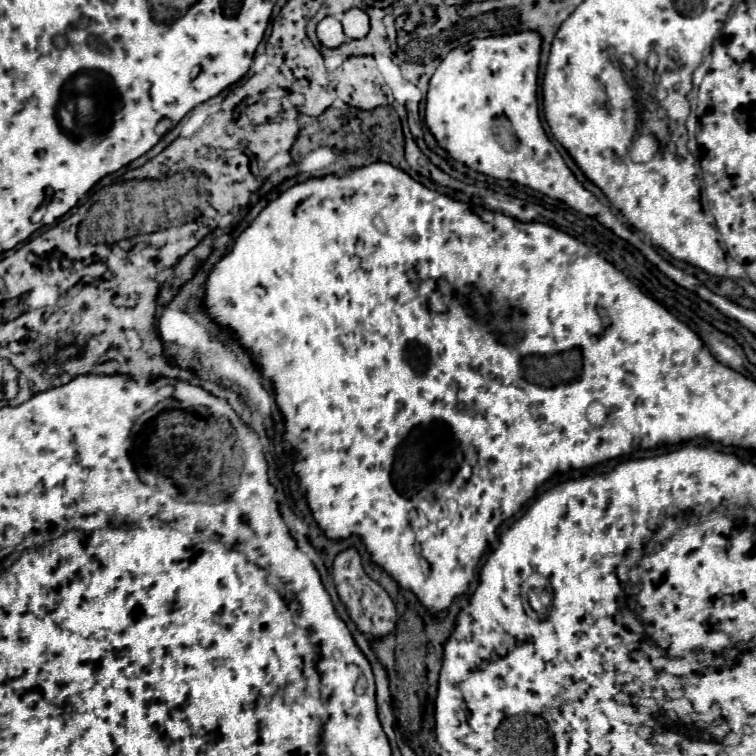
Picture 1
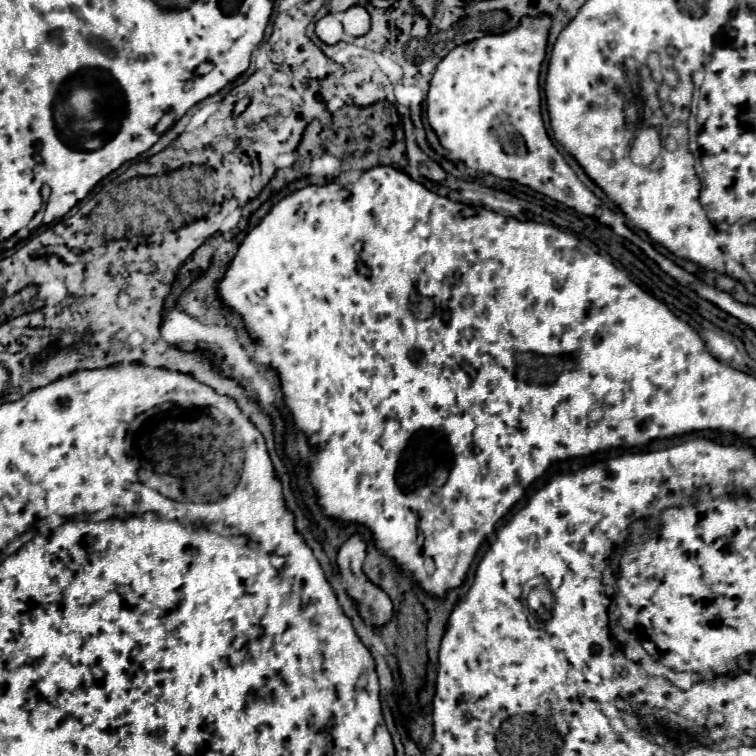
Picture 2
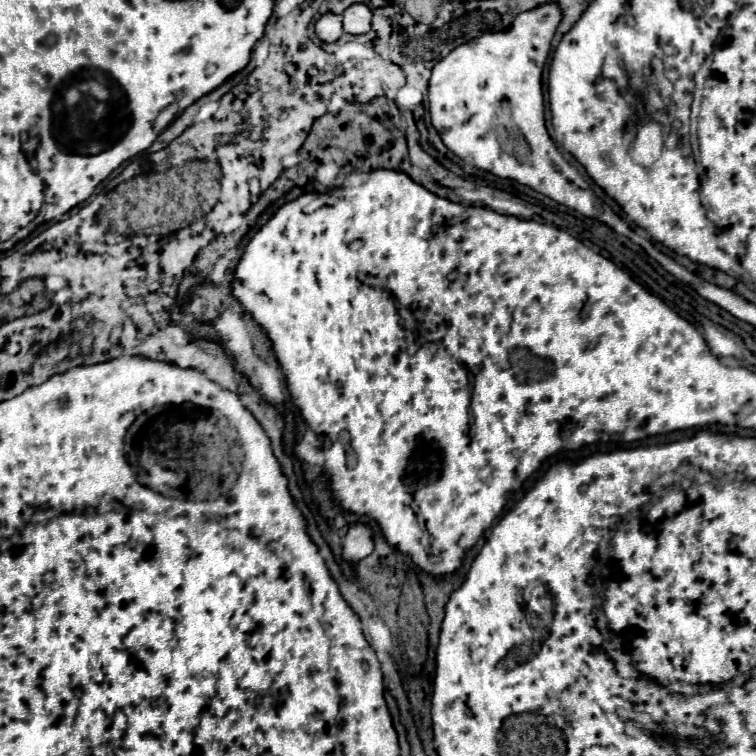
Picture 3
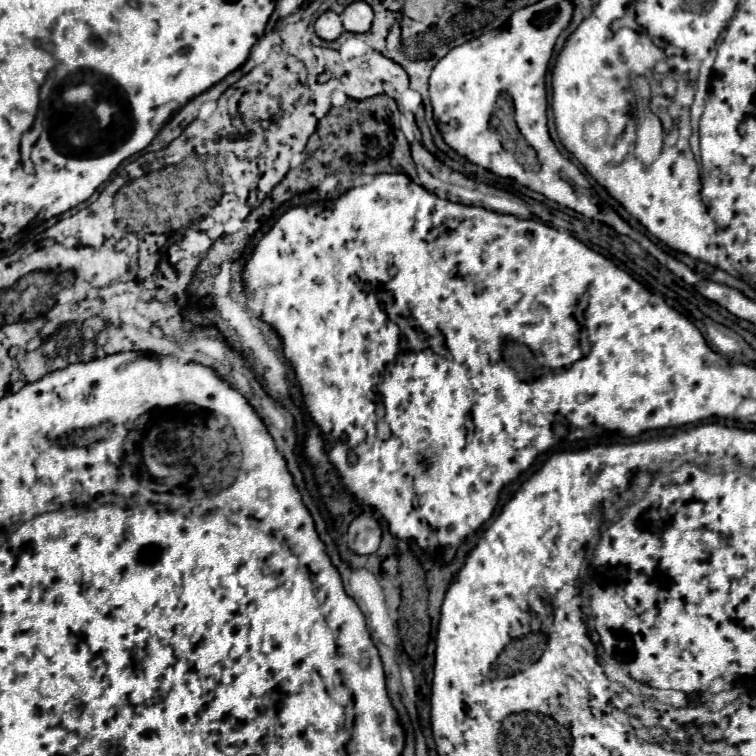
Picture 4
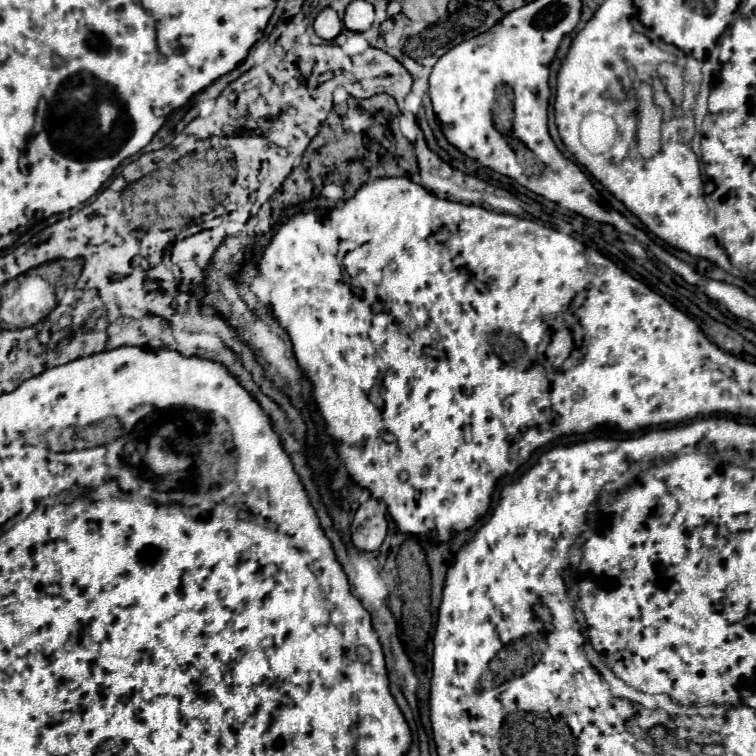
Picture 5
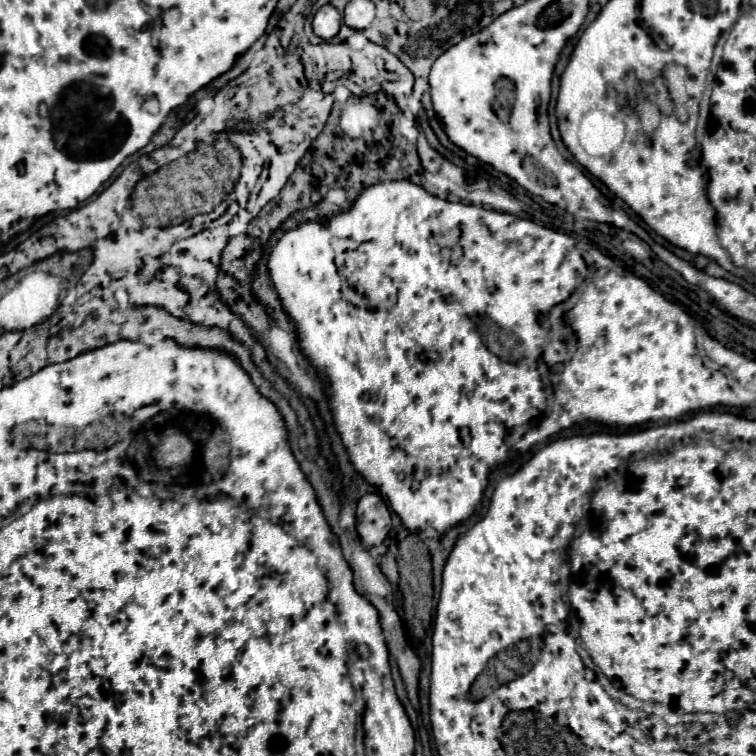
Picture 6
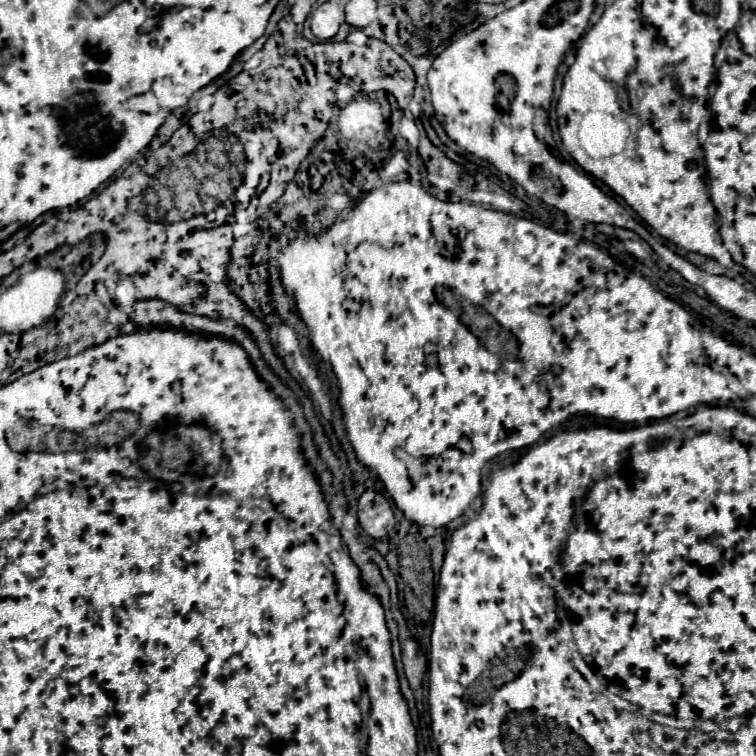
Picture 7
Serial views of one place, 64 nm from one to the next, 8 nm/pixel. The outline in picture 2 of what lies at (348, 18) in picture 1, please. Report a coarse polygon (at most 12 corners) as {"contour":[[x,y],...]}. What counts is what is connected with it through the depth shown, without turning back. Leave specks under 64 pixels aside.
{"contour":[[362,6],[340,14],[348,36],[364,36],[370,30],[370,14]]}

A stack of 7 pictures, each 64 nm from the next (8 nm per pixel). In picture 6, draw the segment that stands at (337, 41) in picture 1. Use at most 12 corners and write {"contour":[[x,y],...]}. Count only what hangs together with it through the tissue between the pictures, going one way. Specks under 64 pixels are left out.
{"contour":[[332,4],[322,6],[312,20],[314,34],[334,38],[342,16]]}

